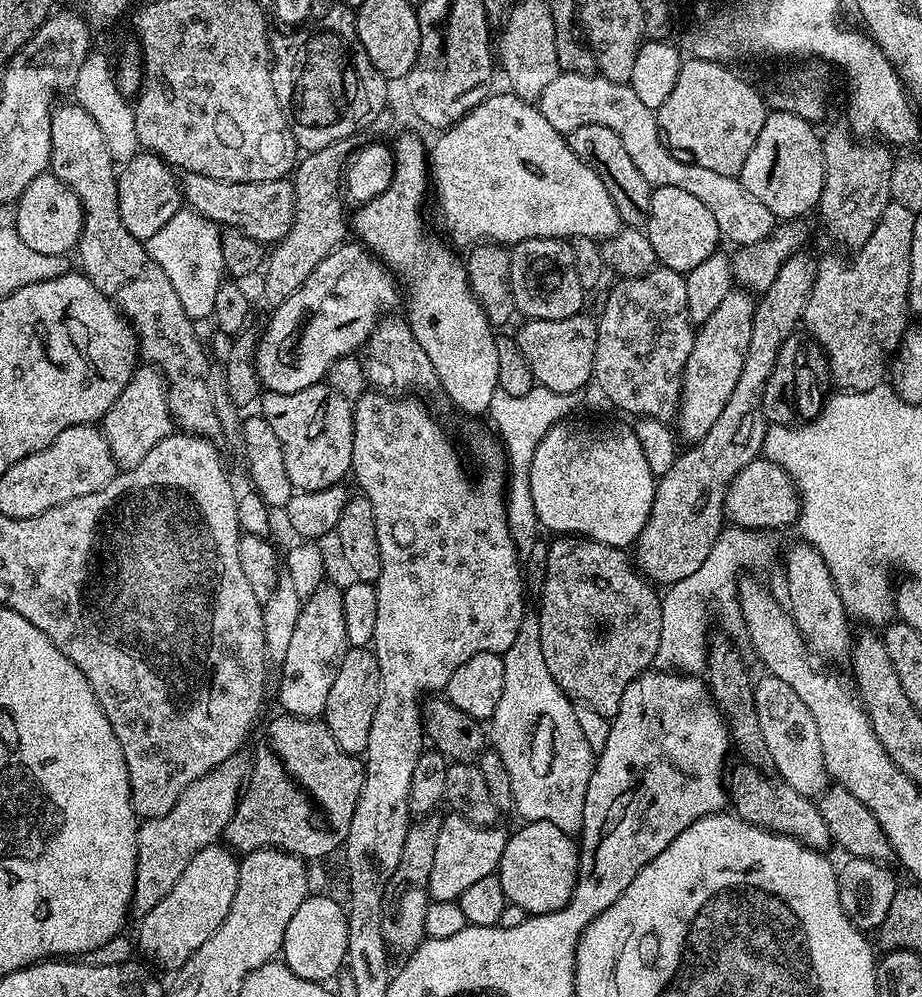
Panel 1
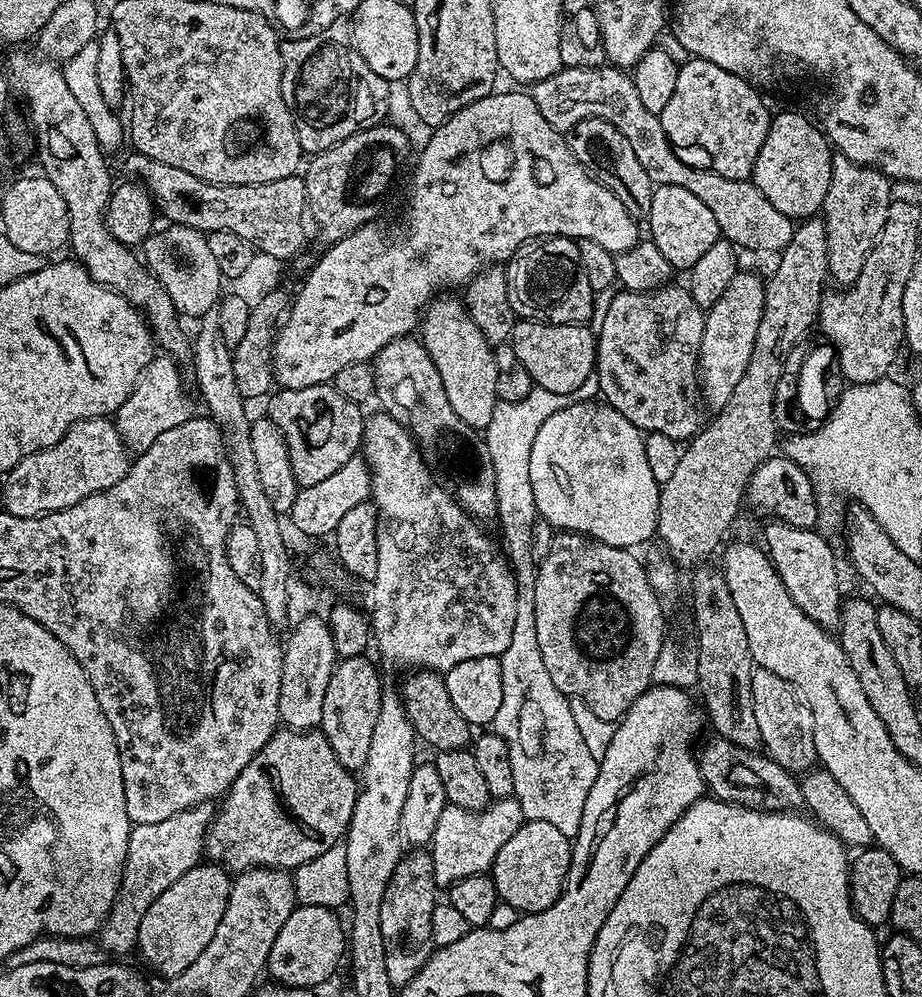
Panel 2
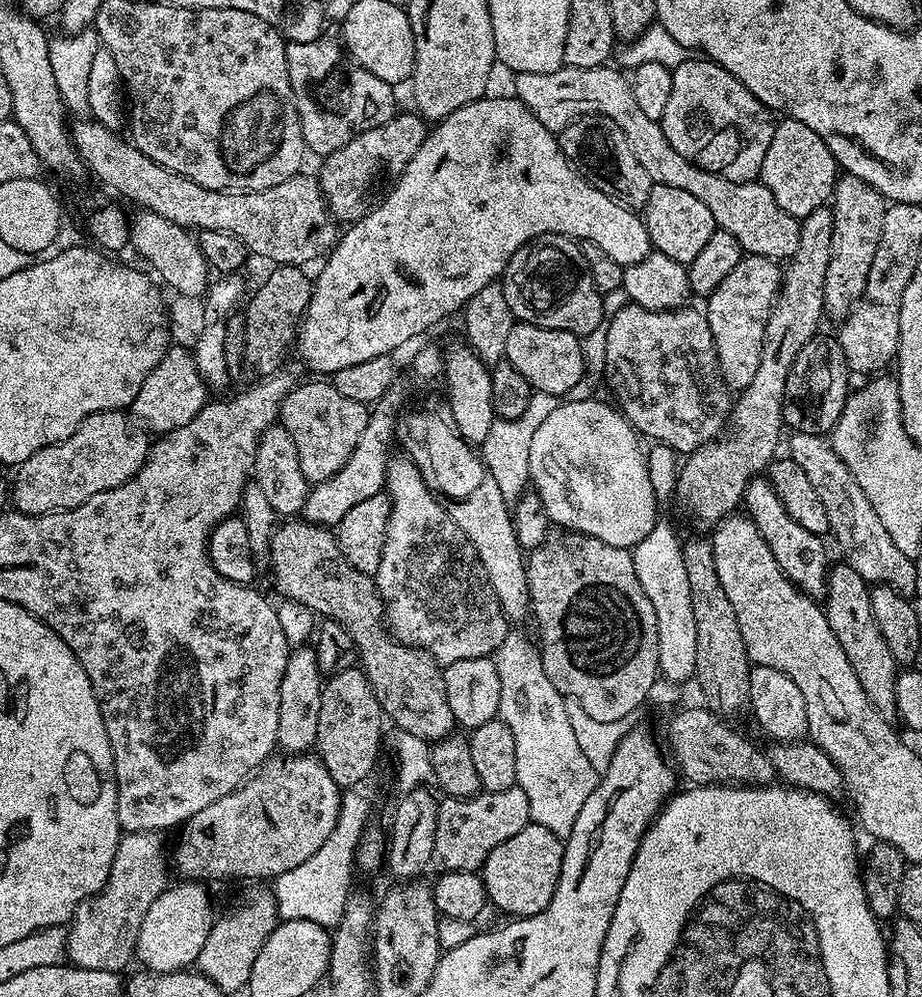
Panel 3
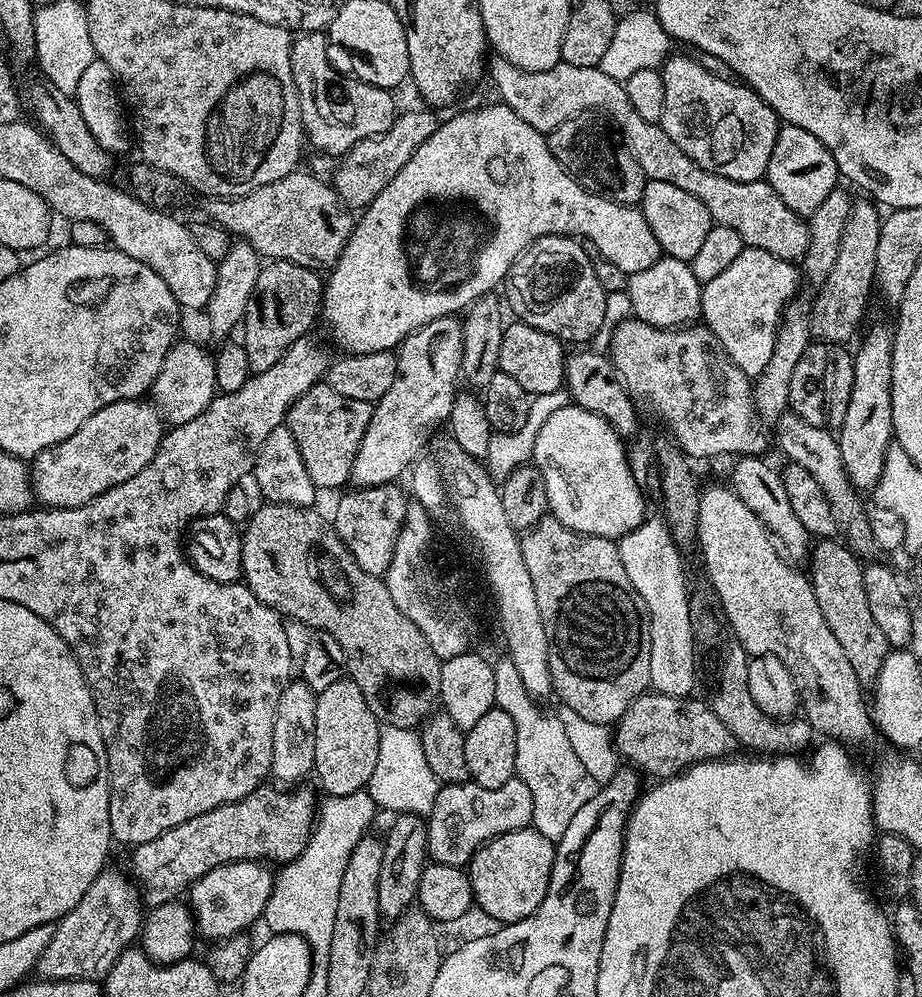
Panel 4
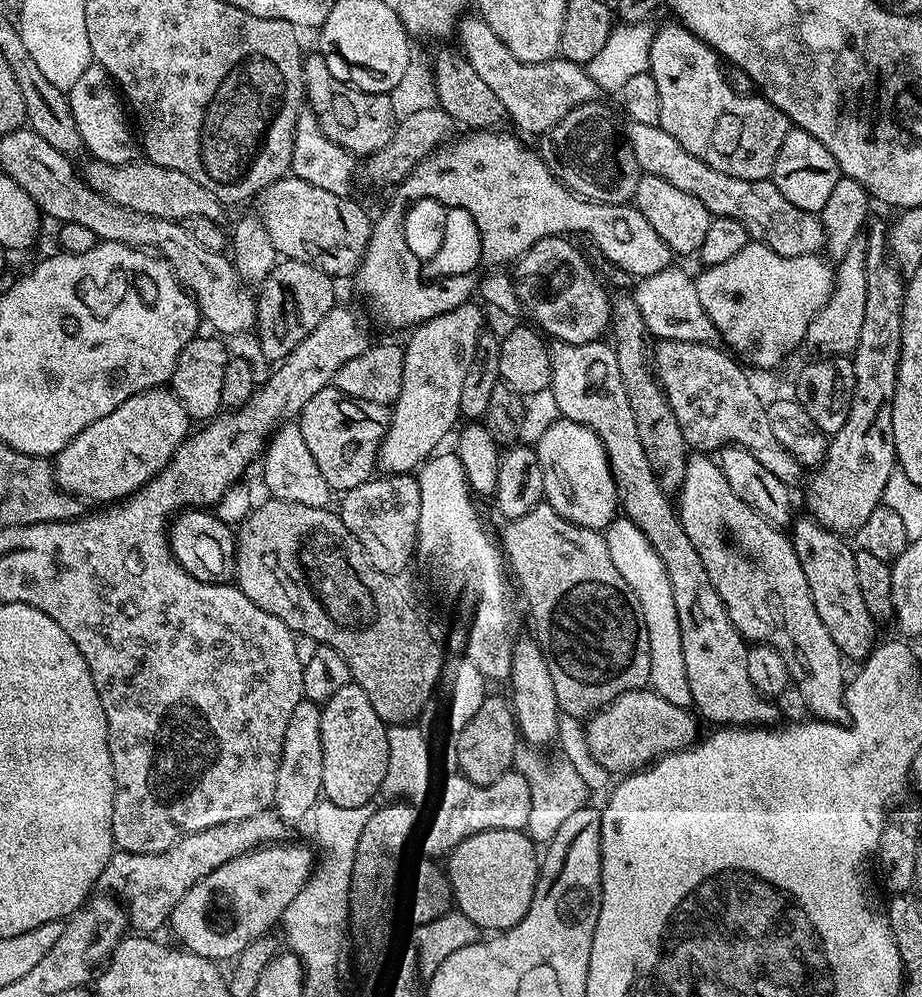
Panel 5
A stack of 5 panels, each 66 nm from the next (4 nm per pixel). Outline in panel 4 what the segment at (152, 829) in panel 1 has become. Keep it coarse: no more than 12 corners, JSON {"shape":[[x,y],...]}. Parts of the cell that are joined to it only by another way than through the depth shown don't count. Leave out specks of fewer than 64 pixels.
{"shape":[[101,872],[34,972],[99,981],[142,932],[142,892]]}

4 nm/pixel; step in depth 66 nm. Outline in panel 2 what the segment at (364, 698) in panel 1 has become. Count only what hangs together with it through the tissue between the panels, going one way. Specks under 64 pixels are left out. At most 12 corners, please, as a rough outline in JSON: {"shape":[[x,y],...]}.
{"shape":[[343,657],[319,731],[338,762],[363,769],[378,723],[380,672]]}

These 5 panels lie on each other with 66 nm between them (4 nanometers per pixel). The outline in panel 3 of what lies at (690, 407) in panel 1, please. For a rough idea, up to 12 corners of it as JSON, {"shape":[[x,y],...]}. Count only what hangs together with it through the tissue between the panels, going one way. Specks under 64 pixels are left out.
{"shape":[[741,255],[706,298],[724,383],[758,371],[782,268]]}

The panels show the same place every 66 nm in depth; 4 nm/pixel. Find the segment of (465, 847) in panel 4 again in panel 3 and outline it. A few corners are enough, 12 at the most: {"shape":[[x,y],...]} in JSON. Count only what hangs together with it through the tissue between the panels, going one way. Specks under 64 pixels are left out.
{"shape":[[519,786],[439,805],[432,859],[483,869],[530,823]]}

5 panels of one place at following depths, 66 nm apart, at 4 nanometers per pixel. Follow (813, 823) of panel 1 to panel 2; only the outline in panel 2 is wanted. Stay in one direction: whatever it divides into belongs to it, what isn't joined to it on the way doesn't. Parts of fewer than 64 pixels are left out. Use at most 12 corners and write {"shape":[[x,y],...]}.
{"shape":[[719,734],[698,759],[707,791],[759,812],[803,805],[799,779]]}

